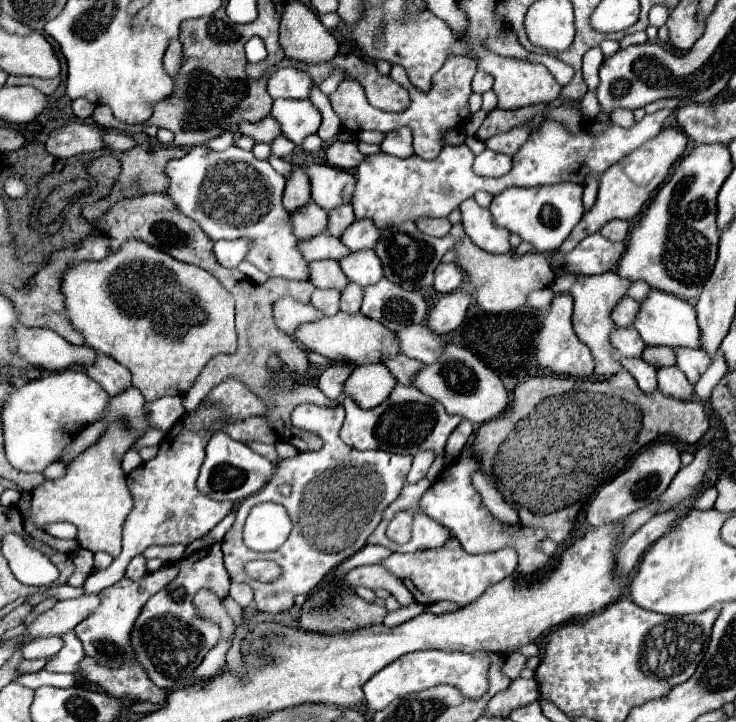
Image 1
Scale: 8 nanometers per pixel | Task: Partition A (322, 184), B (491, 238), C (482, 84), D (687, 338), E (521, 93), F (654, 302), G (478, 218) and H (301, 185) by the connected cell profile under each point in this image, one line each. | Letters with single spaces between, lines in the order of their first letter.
A
B G
C
D F
E
H

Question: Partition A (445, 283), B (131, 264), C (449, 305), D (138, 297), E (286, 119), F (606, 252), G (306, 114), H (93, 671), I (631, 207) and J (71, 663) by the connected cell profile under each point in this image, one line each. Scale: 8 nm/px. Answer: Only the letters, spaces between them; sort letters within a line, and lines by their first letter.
A
B D
C
E G
F
H
I
J

